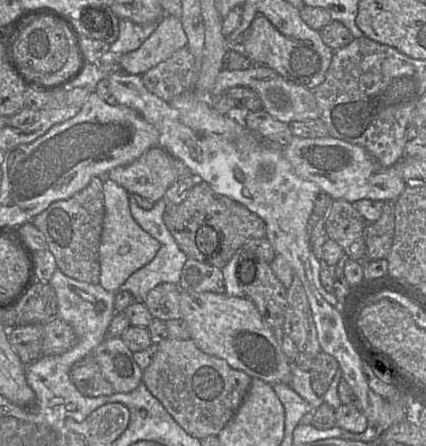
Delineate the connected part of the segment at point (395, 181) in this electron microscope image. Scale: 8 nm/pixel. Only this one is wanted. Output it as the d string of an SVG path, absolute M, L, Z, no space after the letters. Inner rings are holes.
M293 136L282 153L298 177L316 184L333 200L343 199L352 204L361 199L394 202L407 187L401 177L401 162L383 167L361 146L334 137Z

